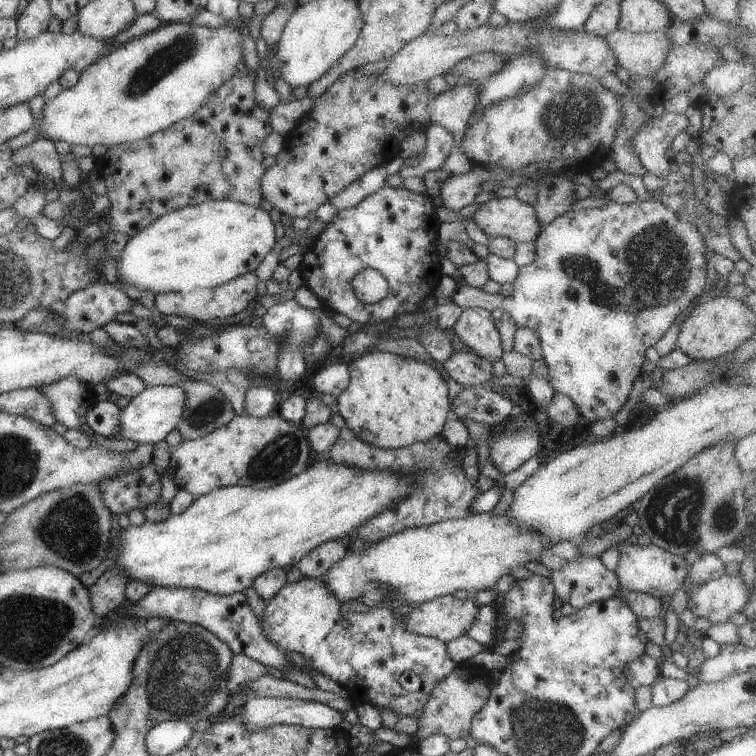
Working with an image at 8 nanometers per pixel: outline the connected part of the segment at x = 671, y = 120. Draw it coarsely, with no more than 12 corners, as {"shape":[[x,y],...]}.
{"shape":[[685,113],[647,118],[631,148],[653,176],[669,173],[671,140],[685,130]]}

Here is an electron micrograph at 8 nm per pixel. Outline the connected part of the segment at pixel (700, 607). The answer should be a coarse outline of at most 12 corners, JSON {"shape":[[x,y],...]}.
{"shape":[[721,576],[691,590],[689,609],[715,624],[747,604],[741,576]]}

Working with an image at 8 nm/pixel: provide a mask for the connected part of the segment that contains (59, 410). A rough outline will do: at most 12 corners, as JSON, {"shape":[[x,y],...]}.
{"shape":[[61,378],[39,392],[53,418],[93,436],[85,413],[89,390]]}

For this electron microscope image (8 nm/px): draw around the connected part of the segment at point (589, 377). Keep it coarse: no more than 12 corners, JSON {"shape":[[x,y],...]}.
{"shape":[[656,198],[564,212],[505,310],[594,423],[705,290],[703,237]]}

